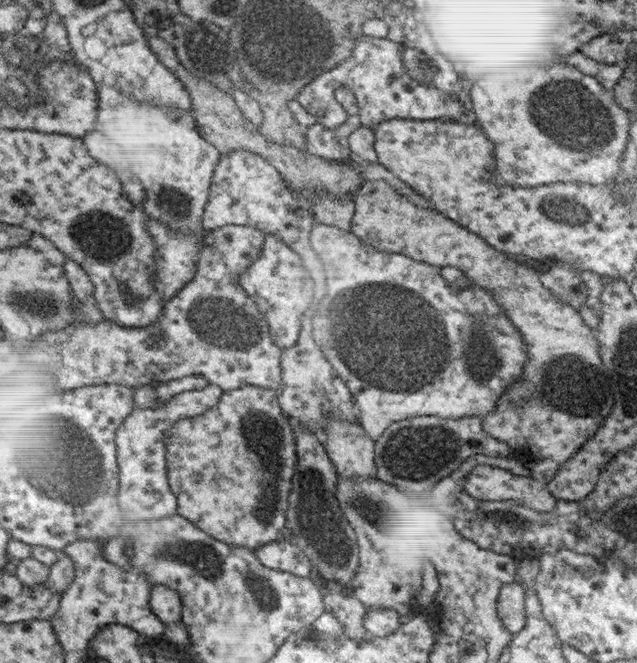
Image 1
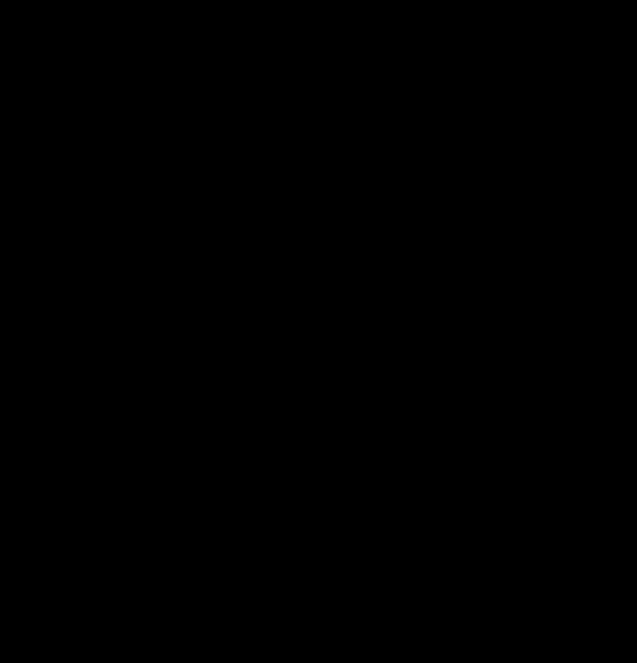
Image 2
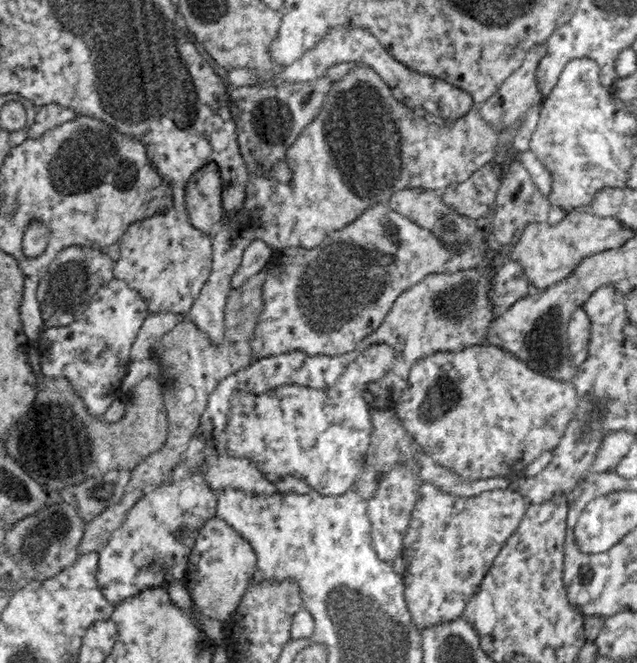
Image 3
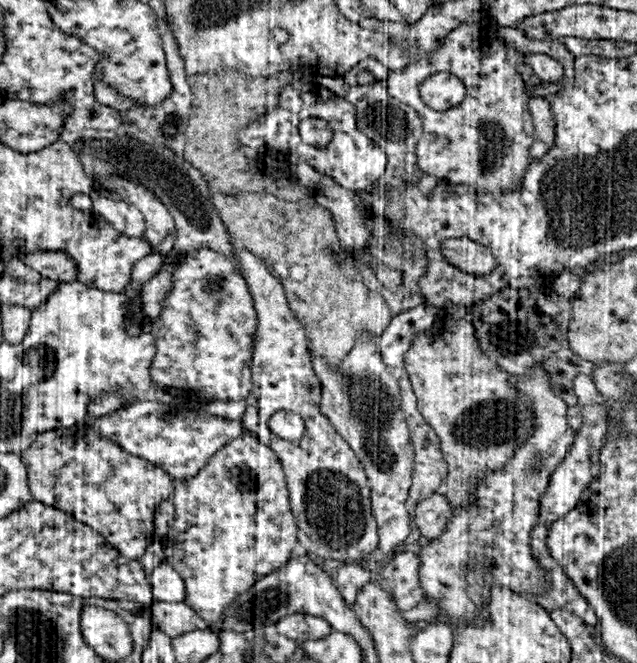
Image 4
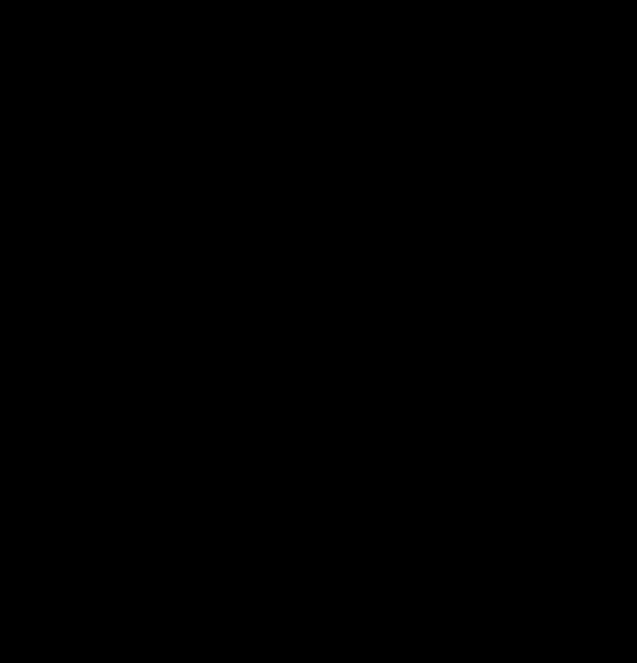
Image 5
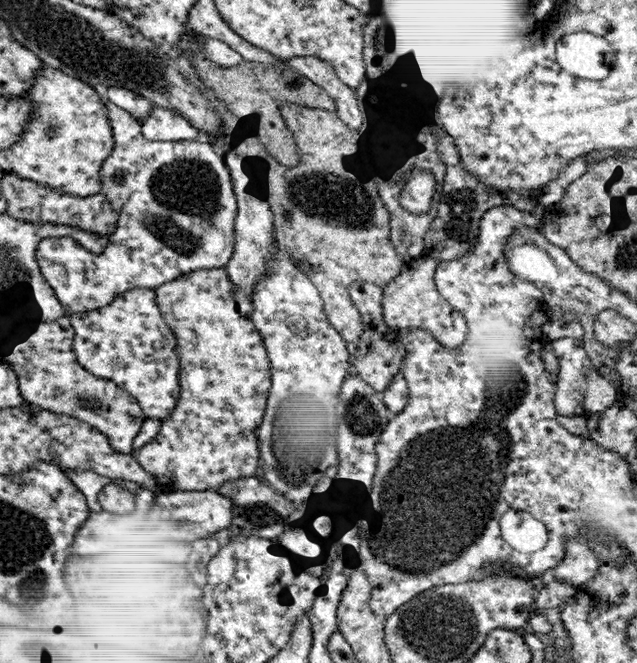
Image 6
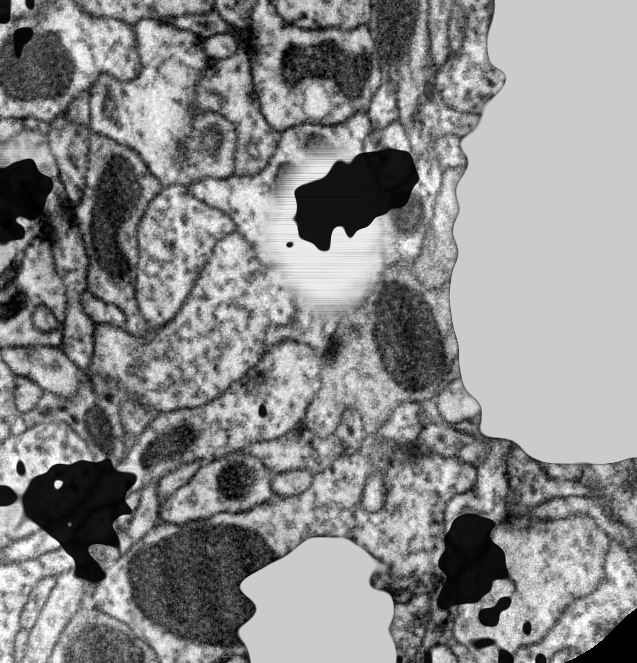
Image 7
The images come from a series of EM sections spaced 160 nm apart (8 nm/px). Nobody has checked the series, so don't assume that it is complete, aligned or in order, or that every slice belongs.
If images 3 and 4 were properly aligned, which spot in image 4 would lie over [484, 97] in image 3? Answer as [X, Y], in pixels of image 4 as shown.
[533, 547]

